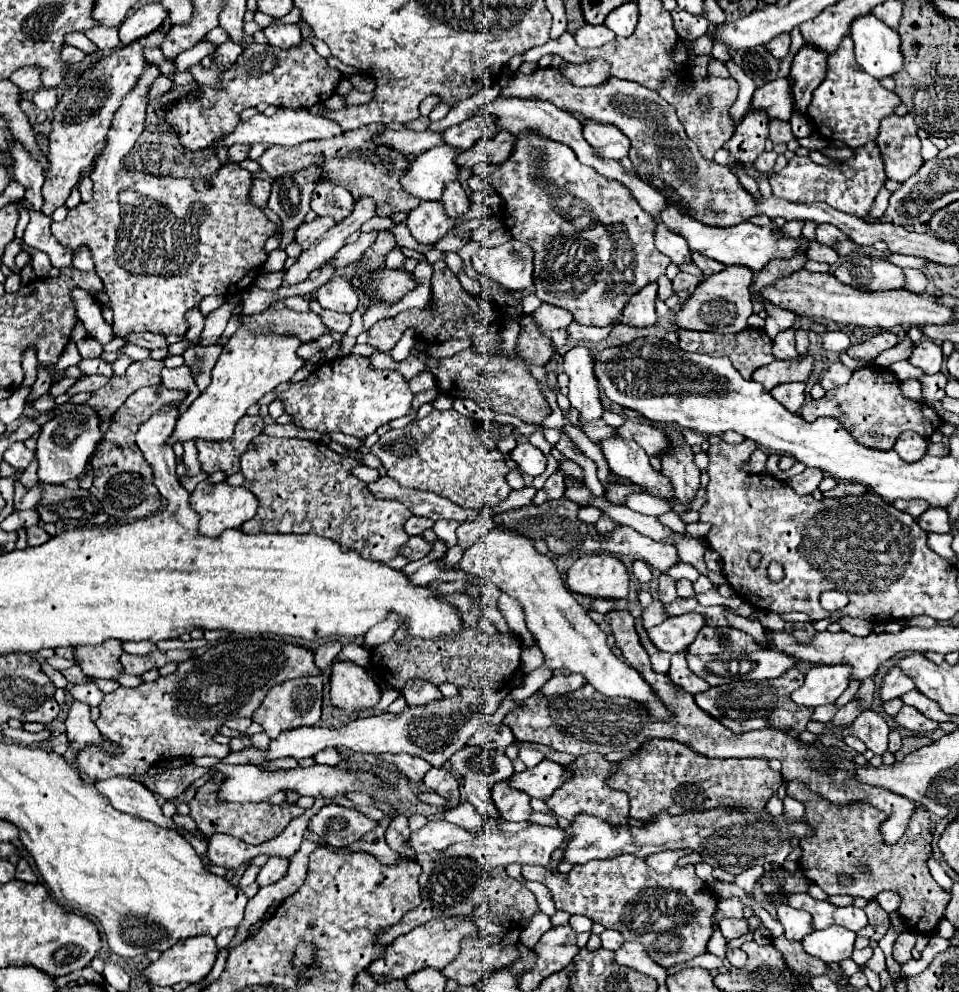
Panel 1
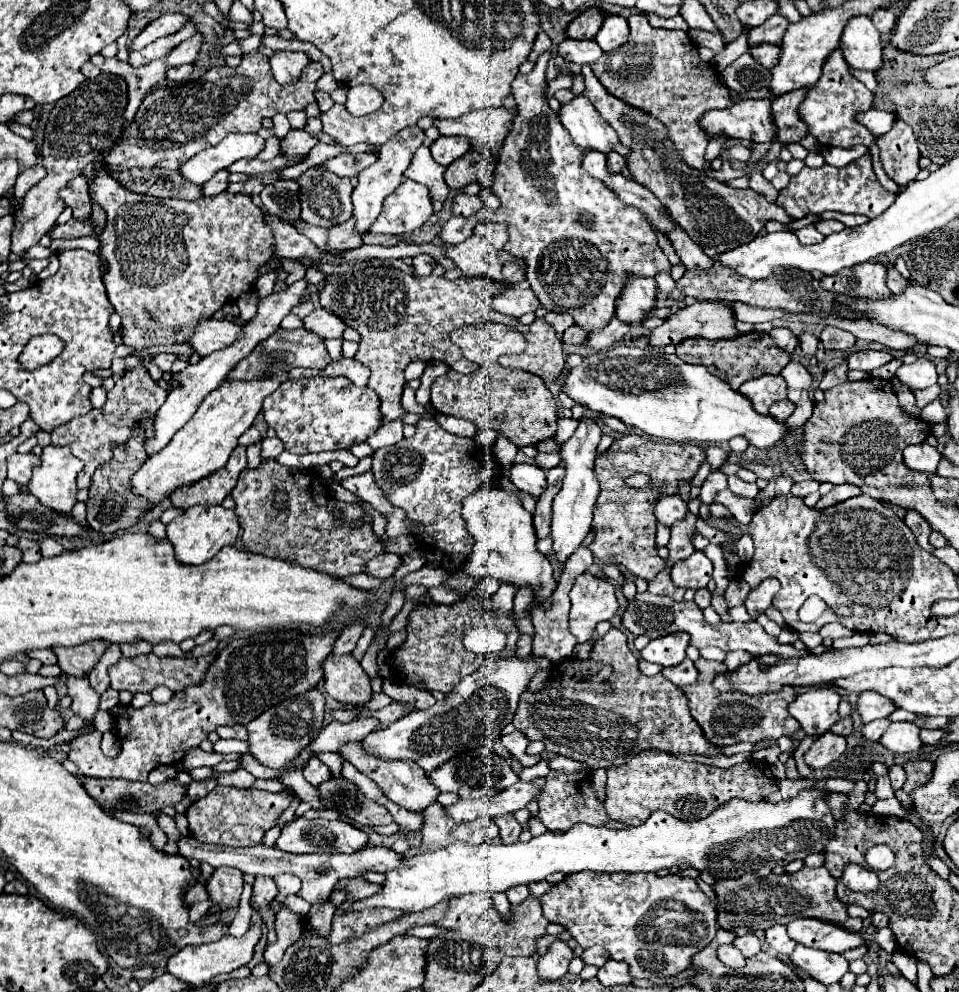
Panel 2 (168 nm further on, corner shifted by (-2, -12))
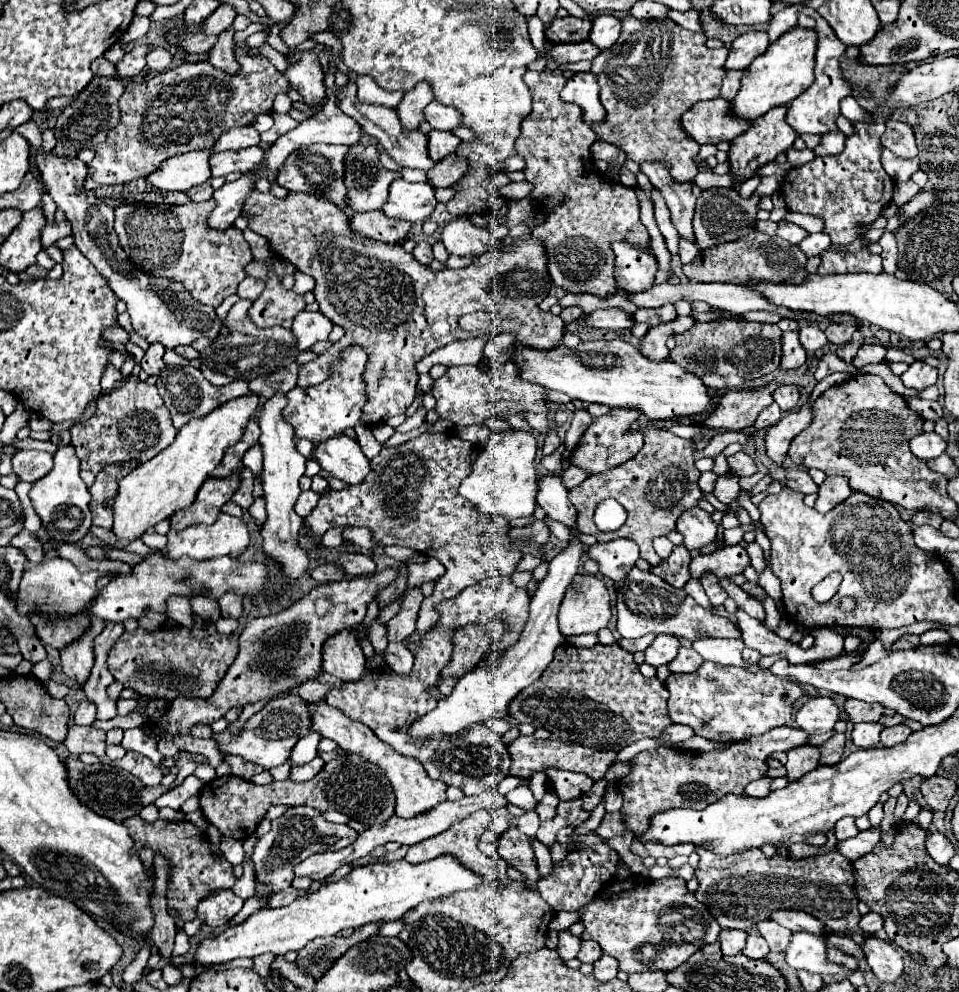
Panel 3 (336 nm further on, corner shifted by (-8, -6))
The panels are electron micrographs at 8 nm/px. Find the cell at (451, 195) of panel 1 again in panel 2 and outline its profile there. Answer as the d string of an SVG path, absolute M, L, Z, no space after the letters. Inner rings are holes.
M420 146L418 152L414 154L412 158L412 164L408 166L408 170L404 172L406 178L412 178L420 184L426 184L430 188L430 196L438 202L446 202L448 198L448 184L444 182L444 172L446 172L446 166L438 164L432 154L430 154L430 148L426 146Z

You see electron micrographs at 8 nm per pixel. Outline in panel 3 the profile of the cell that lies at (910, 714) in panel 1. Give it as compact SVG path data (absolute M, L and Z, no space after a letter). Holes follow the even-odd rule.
M898 724L898 726L892 726L892 728L884 728L880 732L880 744L886 746L886 748L892 748L892 746L898 746L902 742L906 742L906 738L912 734L912 730L904 724Z

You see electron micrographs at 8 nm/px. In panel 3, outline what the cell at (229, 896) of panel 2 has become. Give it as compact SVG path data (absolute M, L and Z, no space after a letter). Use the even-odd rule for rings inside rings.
M220 890L210 898L198 904L198 918L212 928L226 928L230 918L240 912L244 900L238 898L232 890Z

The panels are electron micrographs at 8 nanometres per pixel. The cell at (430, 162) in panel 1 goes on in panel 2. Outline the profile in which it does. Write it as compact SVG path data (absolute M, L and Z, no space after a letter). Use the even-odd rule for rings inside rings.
M404 178L400 188L384 200L384 208L368 230L370 234L396 234L414 232L432 216L432 198L424 184Z

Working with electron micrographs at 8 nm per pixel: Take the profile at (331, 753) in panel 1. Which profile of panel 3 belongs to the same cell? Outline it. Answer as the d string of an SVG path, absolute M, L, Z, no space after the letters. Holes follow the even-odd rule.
M314 758L312 762L302 764L302 766L292 766L290 778L292 778L292 782L308 782L310 778L314 778L322 770L322 766L324 766L322 758Z

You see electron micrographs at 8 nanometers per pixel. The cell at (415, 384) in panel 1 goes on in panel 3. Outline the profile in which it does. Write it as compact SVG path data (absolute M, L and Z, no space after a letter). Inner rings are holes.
M378 424L378 426L372 426L372 434L380 444L384 444L394 434L394 428L390 428L386 424Z

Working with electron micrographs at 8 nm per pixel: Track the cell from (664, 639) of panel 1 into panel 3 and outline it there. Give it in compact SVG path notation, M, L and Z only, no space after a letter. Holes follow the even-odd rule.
M658 634L656 640L646 648L646 664L658 668L662 664L668 664L676 658L678 654L678 638L670 636L670 634Z

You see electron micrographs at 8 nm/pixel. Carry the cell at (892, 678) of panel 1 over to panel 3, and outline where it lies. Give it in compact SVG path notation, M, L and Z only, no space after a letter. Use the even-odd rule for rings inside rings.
M846 700L844 710L848 714L848 722L858 724L858 722L878 722L882 718L884 706L874 706L858 700Z

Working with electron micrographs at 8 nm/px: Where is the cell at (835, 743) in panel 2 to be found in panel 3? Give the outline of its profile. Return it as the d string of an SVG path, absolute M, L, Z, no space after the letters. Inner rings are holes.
M800 746L800 748L788 750L786 778L790 782L796 782L798 778L802 778L804 774L808 774L818 766L818 758L820 758L818 746Z

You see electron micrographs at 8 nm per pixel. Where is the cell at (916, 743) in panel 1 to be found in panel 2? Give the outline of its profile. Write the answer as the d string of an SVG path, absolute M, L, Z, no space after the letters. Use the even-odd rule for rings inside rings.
M928 758L908 760L904 764L904 770L906 770L906 782L902 790L908 794L910 788L916 788L916 784L924 784L924 780L928 780L928 776L932 774L932 762Z

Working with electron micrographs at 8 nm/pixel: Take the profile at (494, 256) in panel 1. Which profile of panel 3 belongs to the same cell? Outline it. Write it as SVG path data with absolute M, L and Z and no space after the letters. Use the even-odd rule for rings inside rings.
M468 216L450 220L442 230L442 242L450 254L478 256L488 248L494 248L492 234L486 228L478 228Z

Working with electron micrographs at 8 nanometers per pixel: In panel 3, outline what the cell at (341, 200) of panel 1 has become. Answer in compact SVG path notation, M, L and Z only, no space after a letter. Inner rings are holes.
M314 144L314 146L300 146L286 158L286 162L280 168L280 174L276 182L292 192L304 192L304 194L324 194L330 198L338 208L348 212L346 206L346 190L344 190L344 154L348 146L340 144Z

